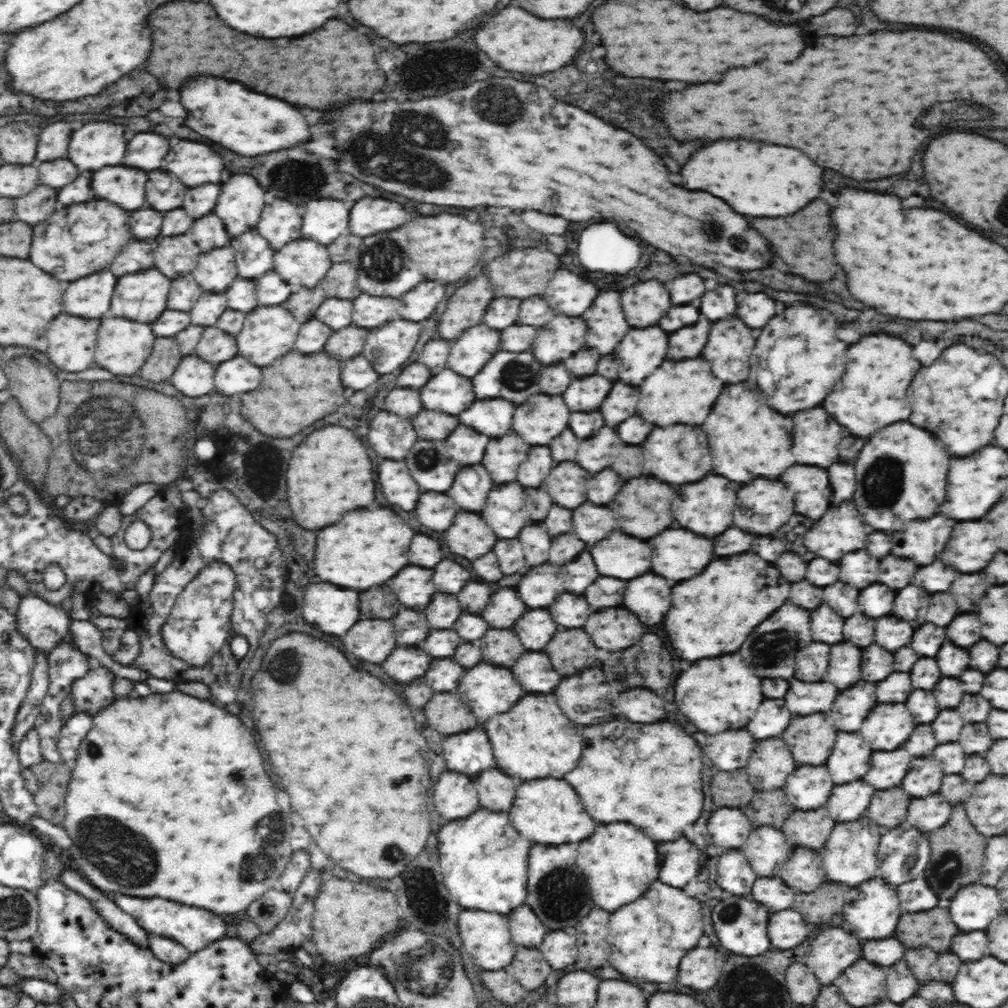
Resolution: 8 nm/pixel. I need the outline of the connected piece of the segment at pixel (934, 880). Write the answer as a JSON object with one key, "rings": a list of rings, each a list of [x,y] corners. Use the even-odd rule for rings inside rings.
{"rings":[[[954,806],[950,820],[935,831],[929,831],[930,854],[926,865],[926,880],[930,882],[936,896],[942,900],[946,898],[950,902],[951,898],[959,890],[960,886],[968,884],[970,880],[978,880],[976,870],[981,872],[981,862],[984,858],[986,838],[980,836],[970,820],[966,818],[964,806]],[[982,852],[982,858],[974,858]]]}

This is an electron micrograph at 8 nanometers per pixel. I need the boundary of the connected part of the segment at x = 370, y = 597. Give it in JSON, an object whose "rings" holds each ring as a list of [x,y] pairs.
{"rings":[[[380,586],[378,590],[368,590],[360,594],[360,620],[366,618],[392,618],[396,614],[398,600],[386,588]]]}

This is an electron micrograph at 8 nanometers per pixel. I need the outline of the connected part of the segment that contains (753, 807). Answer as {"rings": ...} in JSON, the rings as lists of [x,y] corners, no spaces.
{"rings":[[[766,790],[751,798],[752,802],[744,808],[744,814],[751,820],[753,826],[772,824],[774,828],[780,828],[784,820],[792,814],[796,808],[786,800],[786,794],[782,790]]]}

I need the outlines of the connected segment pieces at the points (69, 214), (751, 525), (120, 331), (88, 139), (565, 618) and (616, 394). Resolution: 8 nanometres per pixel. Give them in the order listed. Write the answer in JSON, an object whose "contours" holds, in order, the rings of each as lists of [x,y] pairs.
{"contours":[[[[88,200],[54,212],[48,220],[32,226],[30,260],[58,280],[78,280],[102,268],[108,268],[124,244],[136,240],[130,232],[130,216],[106,200]]],[[[754,480],[738,492],[734,524],[752,534],[772,534],[794,514],[794,496],[782,482]]],[[[104,318],[98,326],[98,340],[96,340],[96,364],[116,374],[116,376],[132,376],[142,368],[146,358],[152,352],[156,336],[150,324],[140,324],[134,320],[124,318]]],[[[86,122],[70,136],[68,158],[80,170],[98,170],[108,164],[122,164],[126,152],[124,128],[108,122]]],[[[560,594],[556,602],[550,606],[550,614],[556,624],[562,624],[566,628],[582,628],[592,610],[584,596]]],[[[616,382],[612,392],[604,400],[604,404],[600,406],[600,412],[604,416],[606,426],[616,428],[620,422],[624,422],[626,418],[634,416],[638,398],[640,398],[640,394],[636,392],[636,388],[626,386],[622,382]]]]}

